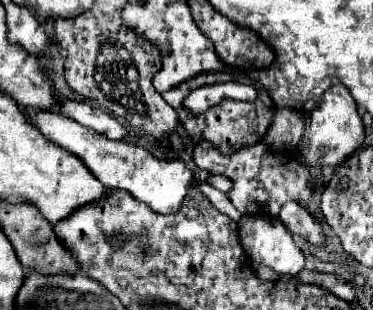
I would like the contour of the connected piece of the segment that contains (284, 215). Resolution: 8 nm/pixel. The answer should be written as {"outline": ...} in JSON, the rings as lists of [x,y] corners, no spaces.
{"outline":[[[292,200],[286,202],[278,214],[278,218],[286,224],[286,228],[292,234],[298,234],[306,240],[310,240],[312,244],[320,246],[324,242],[324,234],[320,228],[320,222],[314,220],[300,204],[294,204]]]}

